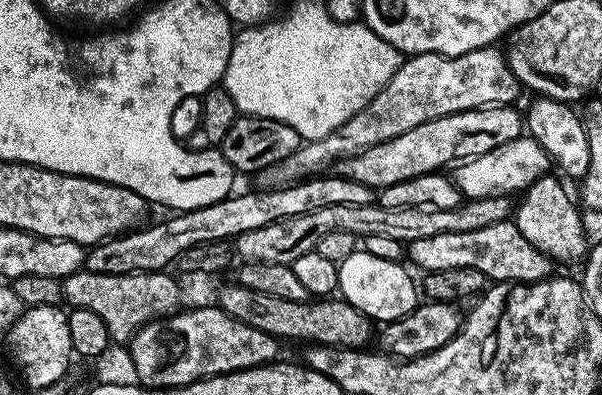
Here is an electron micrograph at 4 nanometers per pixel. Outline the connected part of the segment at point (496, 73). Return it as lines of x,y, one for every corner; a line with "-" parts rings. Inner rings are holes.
496,47
474,49
473,52
463,53
459,57
445,57
439,53
410,55
361,112
350,117
328,136
302,143
292,156
263,168
254,175
253,180
260,189
290,185
322,173
328,167
327,164
359,154
365,147
395,139
418,124
461,111
499,108
501,104
509,106
519,93
519,81
507,64
506,55

